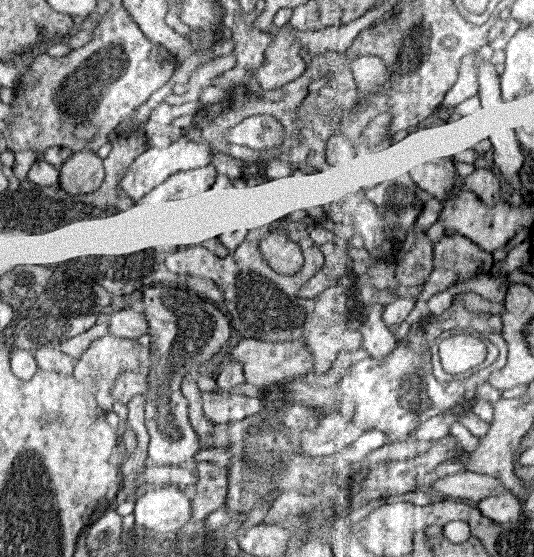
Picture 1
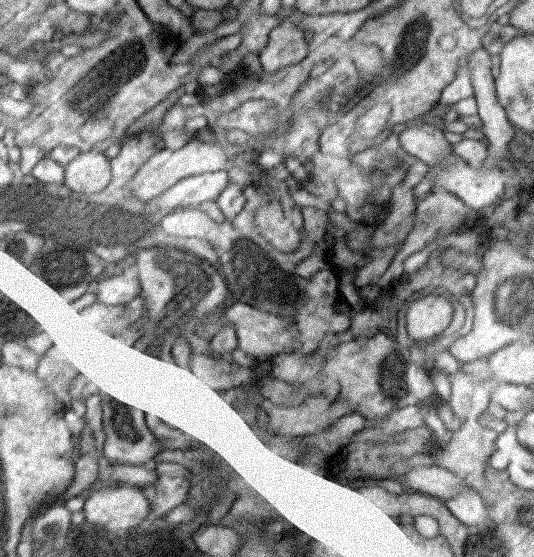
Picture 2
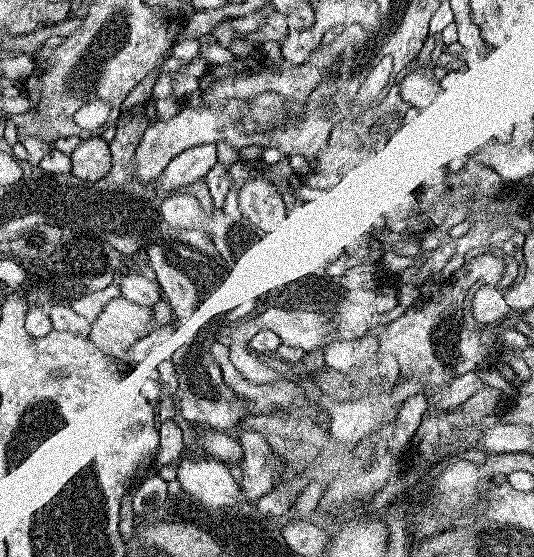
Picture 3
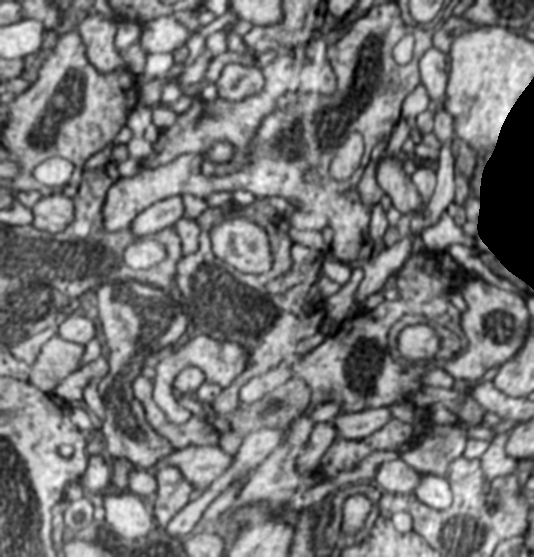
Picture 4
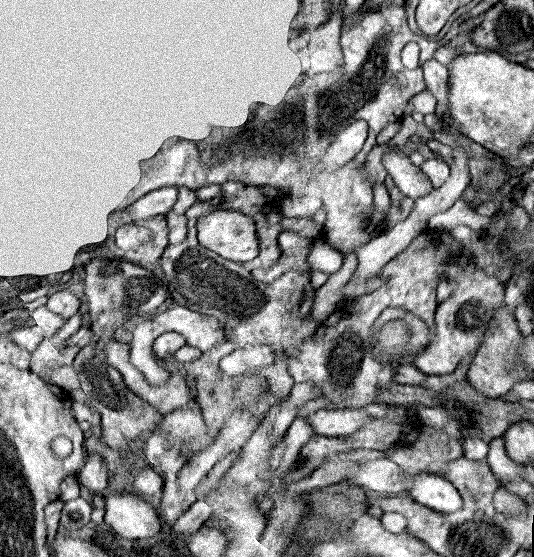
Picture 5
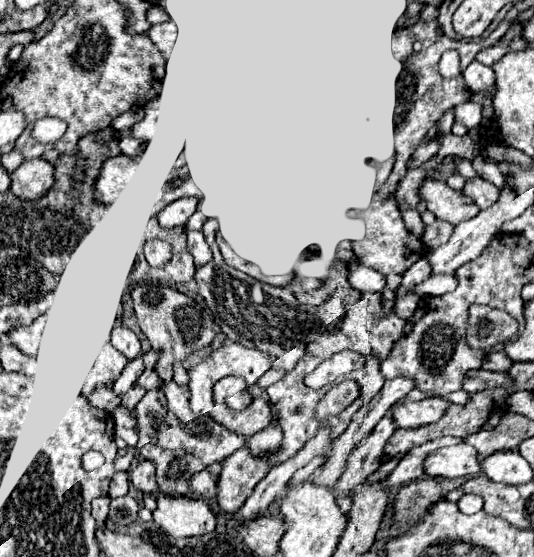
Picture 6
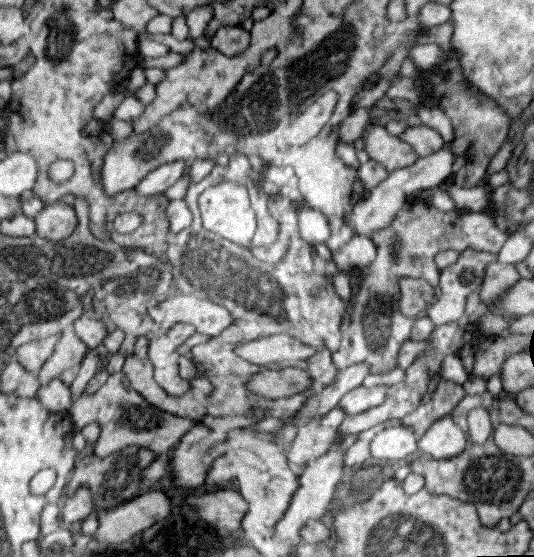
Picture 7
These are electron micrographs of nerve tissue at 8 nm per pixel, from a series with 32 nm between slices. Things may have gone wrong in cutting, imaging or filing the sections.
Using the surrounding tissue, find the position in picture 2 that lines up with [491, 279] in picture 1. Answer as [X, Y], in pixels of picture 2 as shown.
[473, 234]

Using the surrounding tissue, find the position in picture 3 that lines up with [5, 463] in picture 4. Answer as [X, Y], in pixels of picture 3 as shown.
[48, 428]

